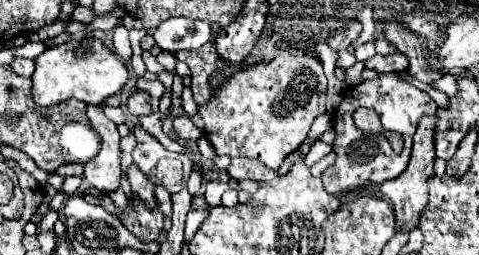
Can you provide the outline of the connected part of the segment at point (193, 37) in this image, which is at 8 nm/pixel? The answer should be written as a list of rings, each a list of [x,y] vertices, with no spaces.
[[[171,17],[157,27],[153,37],[161,49],[171,53],[181,49],[199,49],[211,39],[211,27],[199,19]]]

